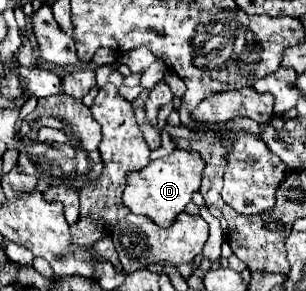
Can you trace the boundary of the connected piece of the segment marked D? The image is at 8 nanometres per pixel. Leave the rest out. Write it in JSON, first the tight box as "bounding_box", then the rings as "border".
{"bounding_box":[123,150,205,228],"border":[[[173,150],[173,154],[157,158],[149,162],[139,172],[131,172],[127,178],[127,188],[123,192],[123,204],[133,212],[133,214],[143,214],[155,220],[159,226],[167,228],[173,224],[175,216],[185,210],[185,206],[191,202],[191,196],[199,190],[201,178],[203,178],[205,162],[197,152],[187,152],[187,150]]]}

